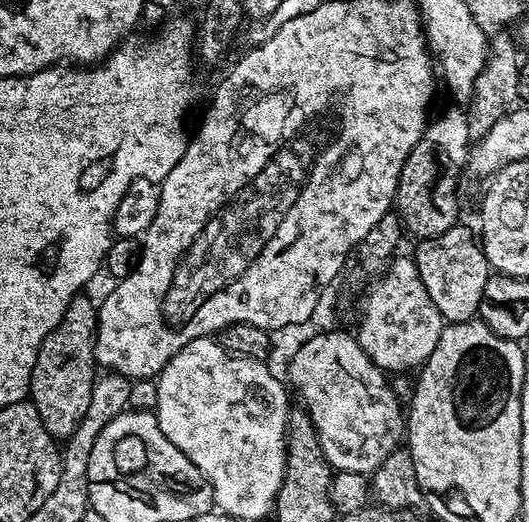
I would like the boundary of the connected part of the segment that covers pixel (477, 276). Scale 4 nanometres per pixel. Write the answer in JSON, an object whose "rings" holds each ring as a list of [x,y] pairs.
{"rings":[[[454,225],[445,233],[416,244],[415,262],[419,277],[423,277],[423,285],[427,285],[427,293],[431,293],[431,301],[435,301],[435,309],[439,309],[445,323],[462,323],[478,314],[483,285],[487,285],[491,274],[485,250],[481,248],[474,228],[472,231],[461,226]]]}

